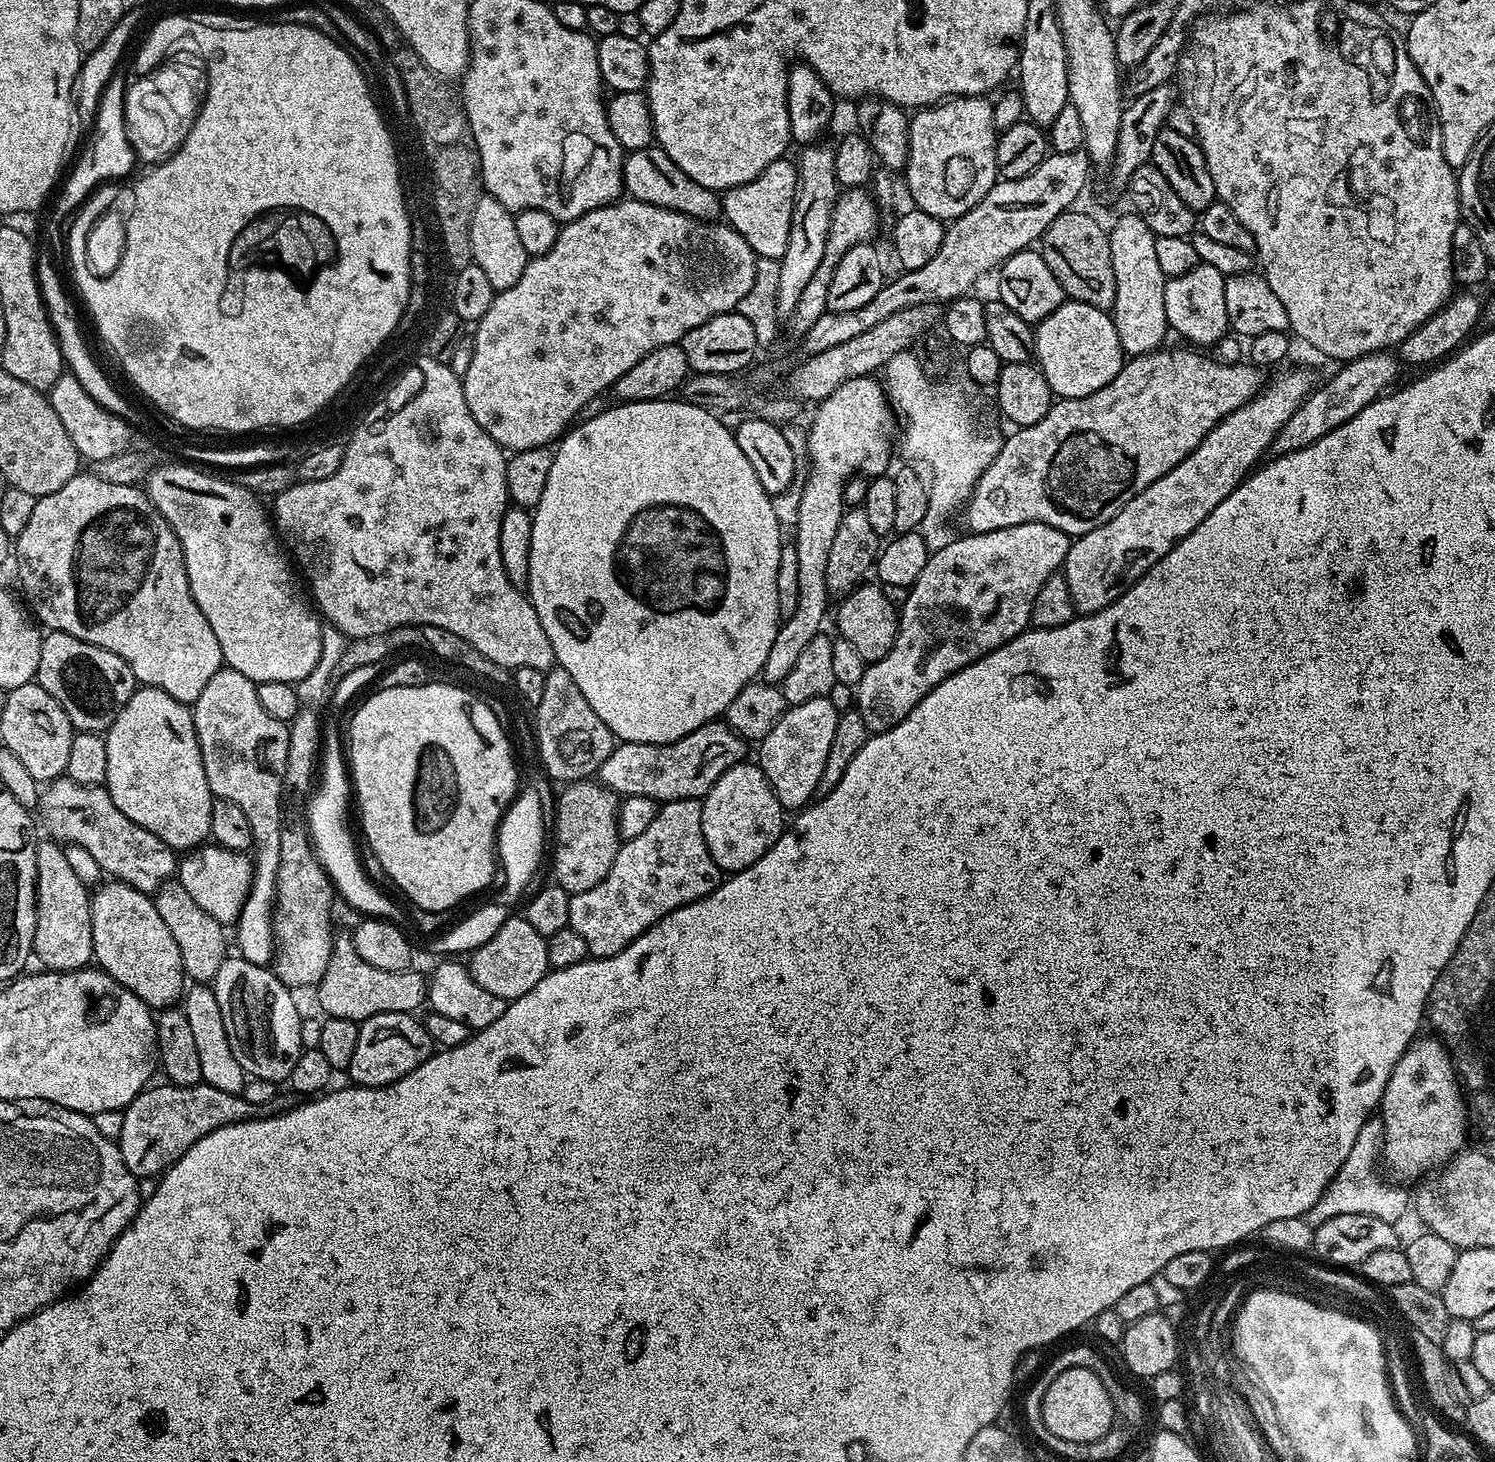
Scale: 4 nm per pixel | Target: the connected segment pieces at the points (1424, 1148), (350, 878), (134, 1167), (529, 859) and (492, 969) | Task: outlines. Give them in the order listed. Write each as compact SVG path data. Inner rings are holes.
M1427 1035L1413 1040L1398 1060L1398 1066L1394 1066L1378 1109L1378 1116L1384 1120L1383 1167L1397 1172L1404 1180L1411 1176L1427 1177L1431 1168L1436 1170L1447 1164L1467 1145L1464 1143L1468 1140L1468 1128L1470 1132L1470 1108L1462 1104L1462 1094L1452 1078L1447 1056L1442 1051L1445 1042L1435 1035Z
M344 744L336 748L336 752L332 752L332 756L328 756L328 764L318 764L318 783L315 785L314 791L306 804L308 835L312 837L312 847L316 850L320 865L328 873L328 877L332 879L335 891L339 895L341 892L358 911L364 912L360 914L367 914L369 917L382 920L391 920L392 923L402 926L402 916L398 912L398 894L388 894L387 896L386 893L380 892L379 886L364 873L364 868L360 865L360 856L356 853L356 851L360 851L362 854L370 853L370 842L363 838L358 839L357 836L363 815L352 787L352 770L353 763L349 760Z
M160 1082L157 1088L152 1087L145 1087L123 1109L122 1130L118 1137L122 1162L126 1162L126 1170L137 1178L159 1177L178 1157L184 1156L186 1150L198 1142L198 1138L206 1138L206 1134L222 1126L277 1116L294 1104L294 1100L291 1100L293 1097L284 1094L278 1094L270 1102L261 1104L246 1102L242 1094L214 1090L214 1086L203 1082L186 1086Z
M528 786L525 789L523 787L505 812L497 832L497 857L502 872L504 868L502 894L496 898L498 903L512 906L518 897L522 895L522 898L527 893L526 888L540 866L543 850L544 802L536 787Z
M512 914L494 938L470 953L466 960L466 967L468 973L478 982L478 986L483 986L485 990L490 990L490 994L498 994L498 998L511 1002L522 998L526 990L534 990L534 986L538 986L538 982L542 982L542 978L550 971L548 942L545 936L538 934L538 930L534 930L534 926L530 926L530 922L524 920L523 915Z

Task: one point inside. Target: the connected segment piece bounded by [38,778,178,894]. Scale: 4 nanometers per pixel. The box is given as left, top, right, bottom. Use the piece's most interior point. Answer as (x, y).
(76, 814)

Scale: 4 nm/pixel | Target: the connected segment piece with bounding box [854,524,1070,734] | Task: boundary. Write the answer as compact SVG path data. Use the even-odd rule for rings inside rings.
M1023 524L1022 526L1010 526L1009 528L996 528L992 532L964 534L961 540L960 537L954 538L946 546L942 546L936 552L931 553L926 566L922 566L922 574L918 574L918 578L908 589L906 602L899 605L900 625L898 626L898 634L894 638L894 646L890 646L890 650L882 659L873 660L865 667L862 682L855 687L854 708L855 711L862 714L862 722L866 722L869 733L875 734L890 730L898 722L902 722L902 718L906 718L906 714L910 714L910 710L914 710L914 706L918 706L918 702L922 702L922 698L926 698L926 694L930 694L930 690L934 686L938 686L946 678L950 678L950 674L970 666L978 658L998 650L998 646L1010 643L1018 633L1025 631L1032 618L1034 598L1038 598L1038 590L1042 590L1042 582L1046 582L1046 578L1057 575L1063 569L1069 543L1069 536L1054 526Z

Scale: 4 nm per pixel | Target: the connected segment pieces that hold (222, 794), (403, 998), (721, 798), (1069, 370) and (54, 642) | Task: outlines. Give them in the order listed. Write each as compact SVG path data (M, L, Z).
M221 666L206 682L202 694L198 694L195 704L191 705L194 718L194 730L198 734L198 746L202 750L202 766L206 770L206 782L210 786L213 797L217 800L229 800L250 821L252 835L251 863L252 884L246 894L240 916L234 923L236 929L236 948L239 957L246 962L271 965L276 954L276 883L278 882L278 862L282 851L282 797L284 794L284 767L286 766L286 750L288 749L288 724L282 720L270 718L258 702L256 684L246 674L238 674L238 670Z
M337 935L332 942L332 953L330 962L326 966L326 974L322 974L319 984L315 985L316 1000L320 1003L320 1008L328 1018L346 1018L363 1022L374 1018L378 1014L398 1014L399 1012L417 1011L419 1004L423 1005L428 998L428 980L417 970L406 972L391 972L390 970L378 970L378 966L370 966L370 962L358 958L358 950L354 950L354 942L351 935Z
M741 762L730 766L718 782L702 797L702 838L706 838L706 850L720 867L721 873L741 872L778 842L785 830L786 809L780 805L766 774L759 763Z
M1068 300L1062 306L1058 306L1054 314L1050 314L1035 325L1034 331L1036 334L1035 363L1046 378L1053 397L1061 400L1086 398L1086 394L1094 394L1094 390L1102 390L1102 386L1106 386L1106 382L1115 378L1118 370L1122 370L1122 366L1126 363L1126 353L1124 347L1118 342L1118 330L1114 326L1111 315L1089 304Z
M49 631L41 642L38 670L35 683L50 694L66 710L73 729L81 732L107 733L108 727L118 718L122 706L130 702L135 694L138 681L118 654L102 650L90 642L82 642L69 632Z

